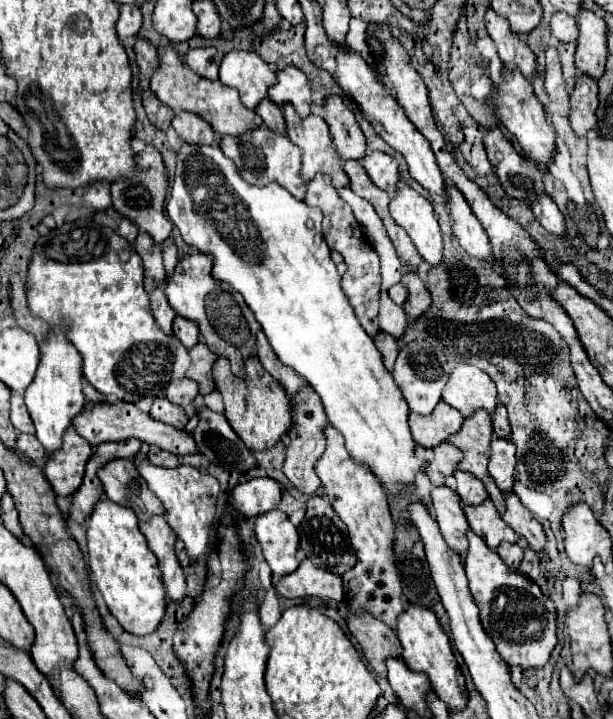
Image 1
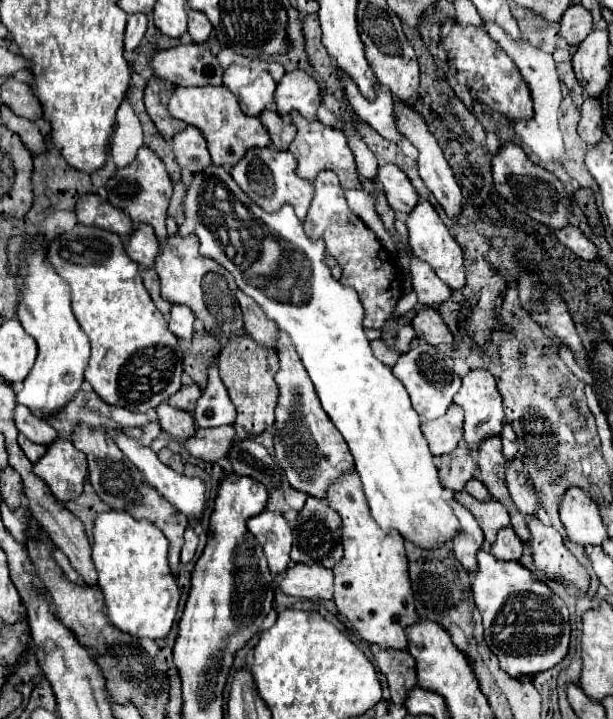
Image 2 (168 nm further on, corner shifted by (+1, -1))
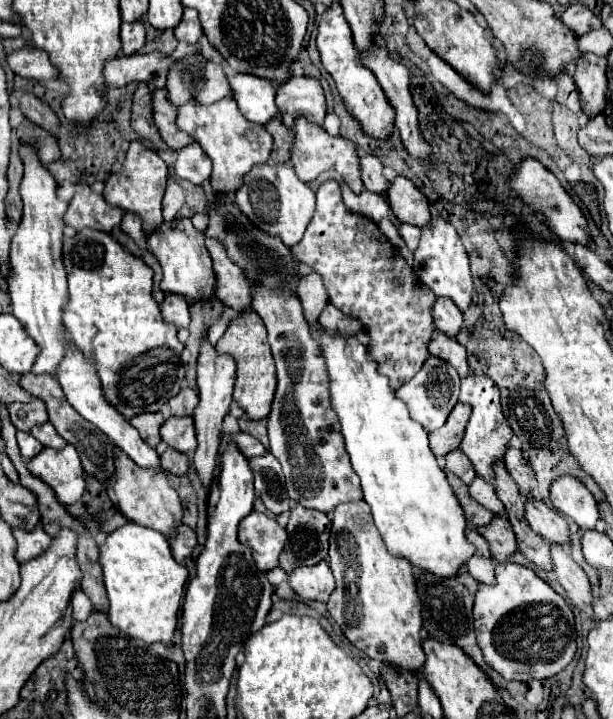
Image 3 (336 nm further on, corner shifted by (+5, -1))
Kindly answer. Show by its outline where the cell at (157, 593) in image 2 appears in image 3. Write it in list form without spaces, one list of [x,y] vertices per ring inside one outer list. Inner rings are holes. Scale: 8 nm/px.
[[[127,523],[107,535],[99,549],[105,587],[109,595],[109,621],[123,633],[145,643],[169,643],[177,629],[181,597],[185,593],[187,569],[171,555],[171,545],[165,535],[149,527]]]

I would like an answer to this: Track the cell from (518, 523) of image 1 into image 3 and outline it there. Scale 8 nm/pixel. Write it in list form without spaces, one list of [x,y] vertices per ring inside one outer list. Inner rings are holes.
[[[551,545],[551,555],[553,555],[555,569],[549,577],[559,581],[563,585],[567,597],[571,599],[571,603],[577,609],[585,611],[595,621],[593,595],[591,595],[591,585],[589,585],[585,571],[571,559],[567,549],[563,549],[561,545]]]

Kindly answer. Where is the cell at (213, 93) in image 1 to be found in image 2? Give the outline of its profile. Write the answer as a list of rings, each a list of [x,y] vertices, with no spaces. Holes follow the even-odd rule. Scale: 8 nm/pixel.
[[[173,87],[167,109],[173,117],[195,125],[207,139],[209,153],[215,165],[233,167],[249,147],[265,147],[269,143],[269,133],[257,117],[247,117],[239,109],[235,95],[227,87]]]

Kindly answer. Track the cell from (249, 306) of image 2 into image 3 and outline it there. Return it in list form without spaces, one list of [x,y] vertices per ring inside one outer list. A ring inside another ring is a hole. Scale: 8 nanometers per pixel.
[[[205,239],[205,247],[211,253],[213,269],[215,269],[215,295],[223,301],[223,305],[245,311],[251,307],[251,285],[243,277],[243,271],[223,253],[223,245],[219,241]]]

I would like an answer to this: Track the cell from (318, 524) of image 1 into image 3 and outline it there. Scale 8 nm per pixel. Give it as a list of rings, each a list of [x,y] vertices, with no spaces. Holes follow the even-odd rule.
[[[295,505],[287,523],[287,545],[279,555],[279,567],[291,573],[301,565],[317,565],[327,559],[331,521],[325,513]]]

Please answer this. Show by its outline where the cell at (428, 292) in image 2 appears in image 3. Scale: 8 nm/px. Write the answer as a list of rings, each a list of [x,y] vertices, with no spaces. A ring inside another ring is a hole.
[[[439,297],[433,305],[433,319],[435,319],[435,327],[437,331],[441,331],[447,337],[455,337],[463,325],[463,315],[457,309],[455,303],[451,303],[451,299]]]

